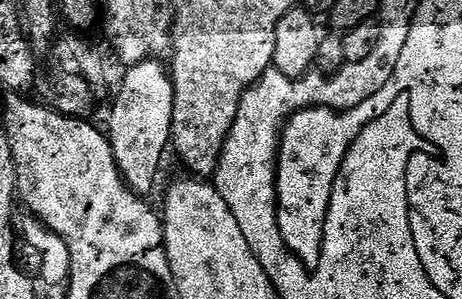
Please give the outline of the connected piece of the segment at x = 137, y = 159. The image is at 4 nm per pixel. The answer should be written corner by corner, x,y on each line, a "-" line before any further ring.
160,59
127,66
125,81
115,91
111,105
106,120
106,136
112,145
118,171
132,190
148,195
156,185
164,152
169,152
172,139
174,87
169,66

